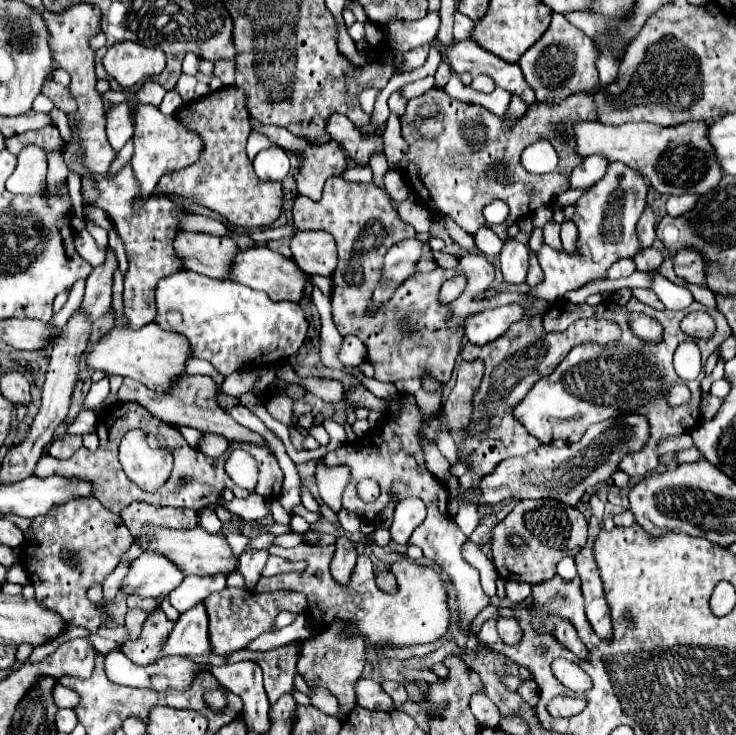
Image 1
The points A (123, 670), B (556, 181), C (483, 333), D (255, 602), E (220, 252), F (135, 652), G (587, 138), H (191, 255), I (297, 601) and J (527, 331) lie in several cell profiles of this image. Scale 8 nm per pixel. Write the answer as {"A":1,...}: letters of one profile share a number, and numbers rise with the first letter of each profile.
{"A":1,"B":2,"C":3,"D":4,"E":5,"F":6,"G":7,"H":5,"I":4,"J":8}

